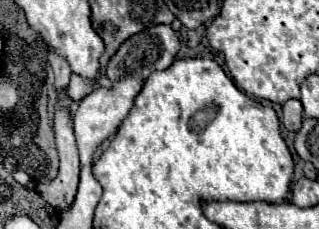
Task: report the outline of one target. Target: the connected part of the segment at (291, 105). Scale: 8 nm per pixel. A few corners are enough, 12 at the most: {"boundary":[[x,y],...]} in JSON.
{"boundary":[[288,99],[282,105],[282,123],[298,131],[302,123],[302,103]]}

